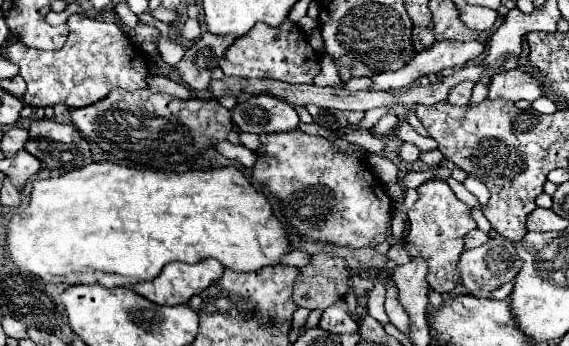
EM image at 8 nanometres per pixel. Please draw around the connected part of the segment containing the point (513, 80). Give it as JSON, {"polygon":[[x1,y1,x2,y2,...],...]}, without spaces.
{"polygon":[[515,68,503,74,493,76,491,86,489,86,489,94,487,100,509,100,509,102,517,102,517,100,537,100,541,98,541,82,537,78,533,78,531,74]]}

